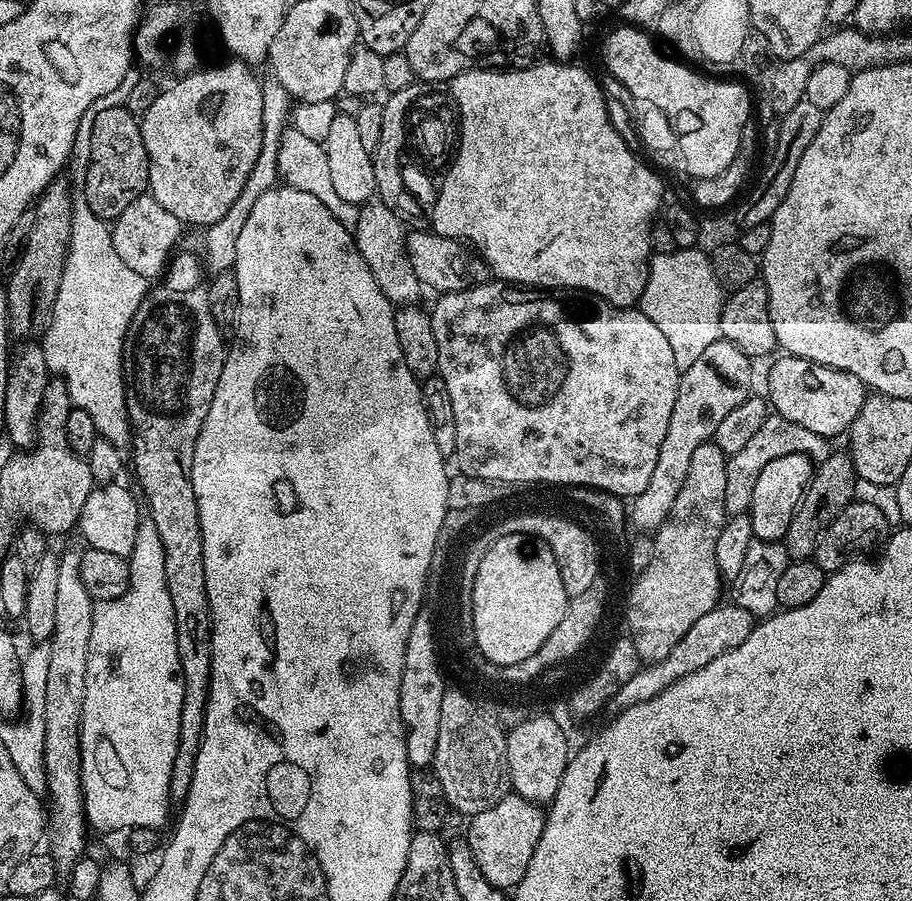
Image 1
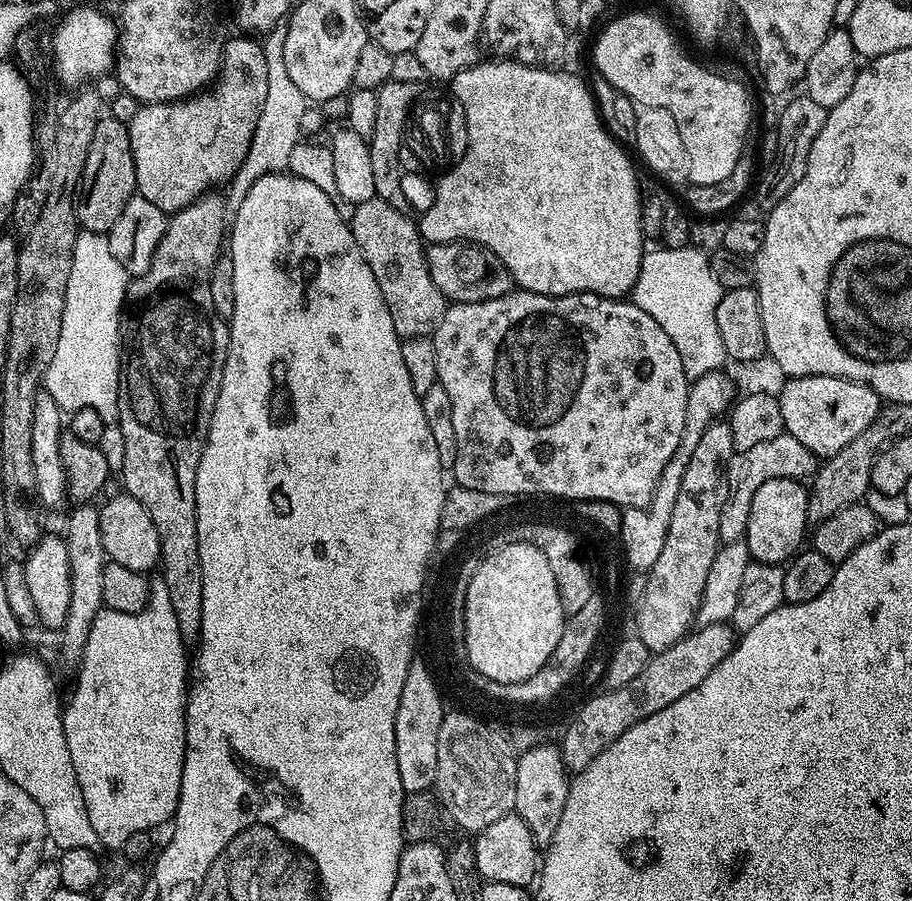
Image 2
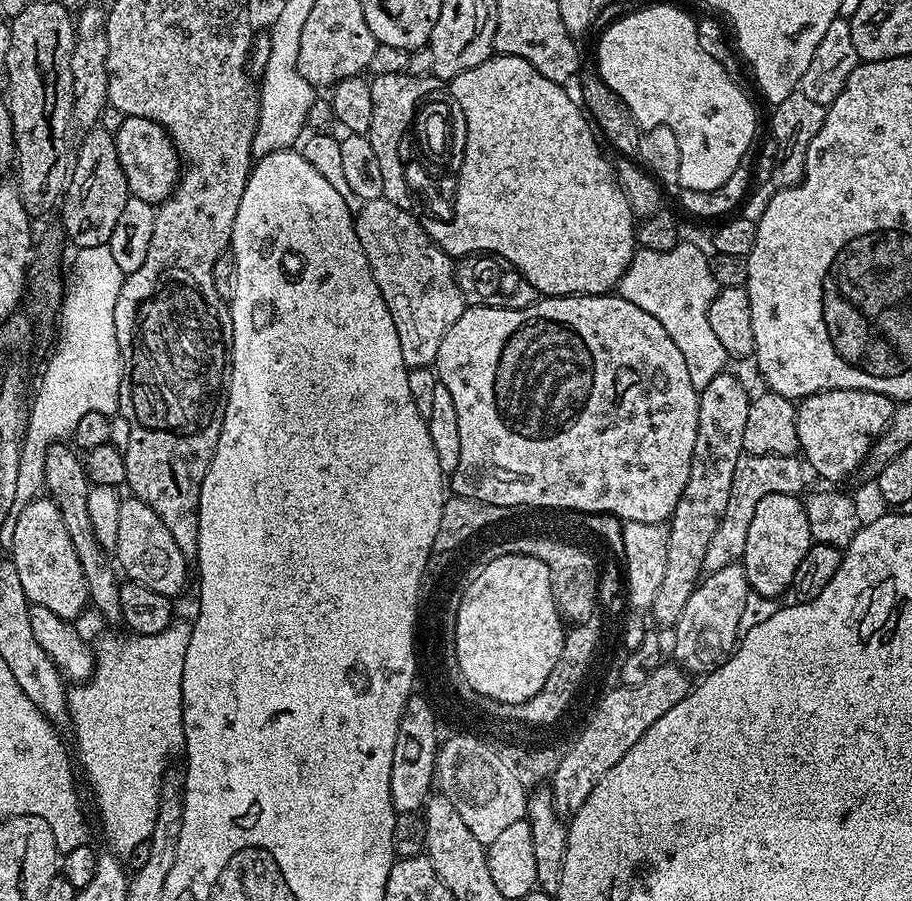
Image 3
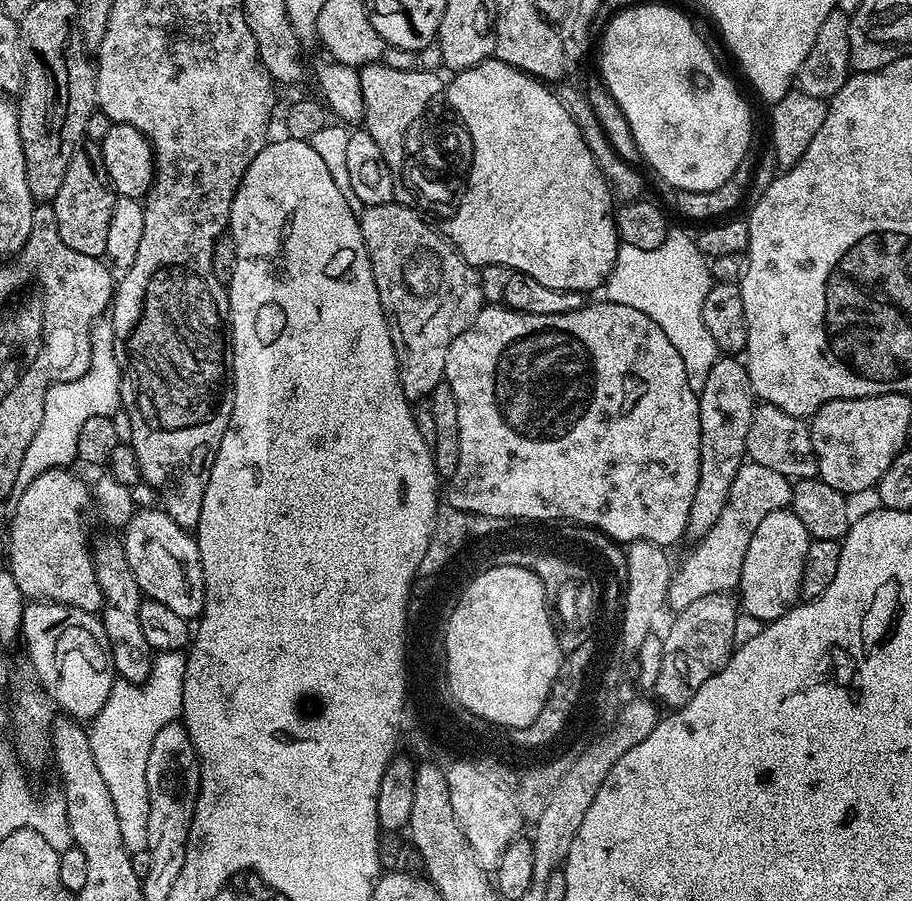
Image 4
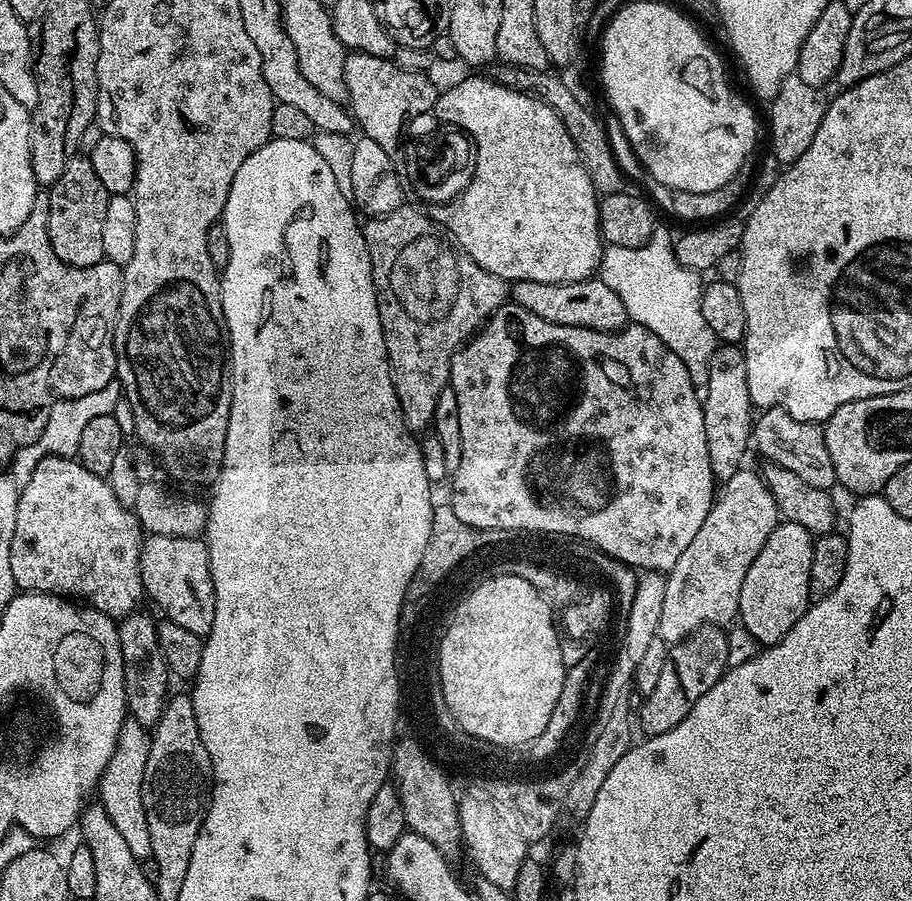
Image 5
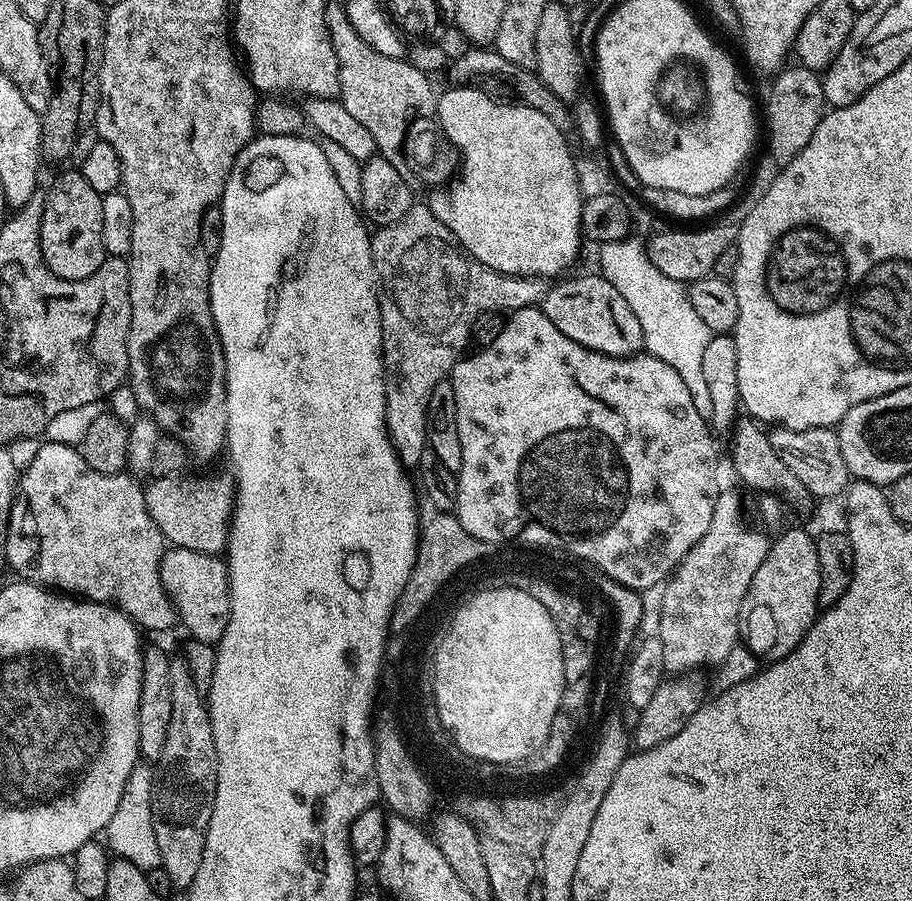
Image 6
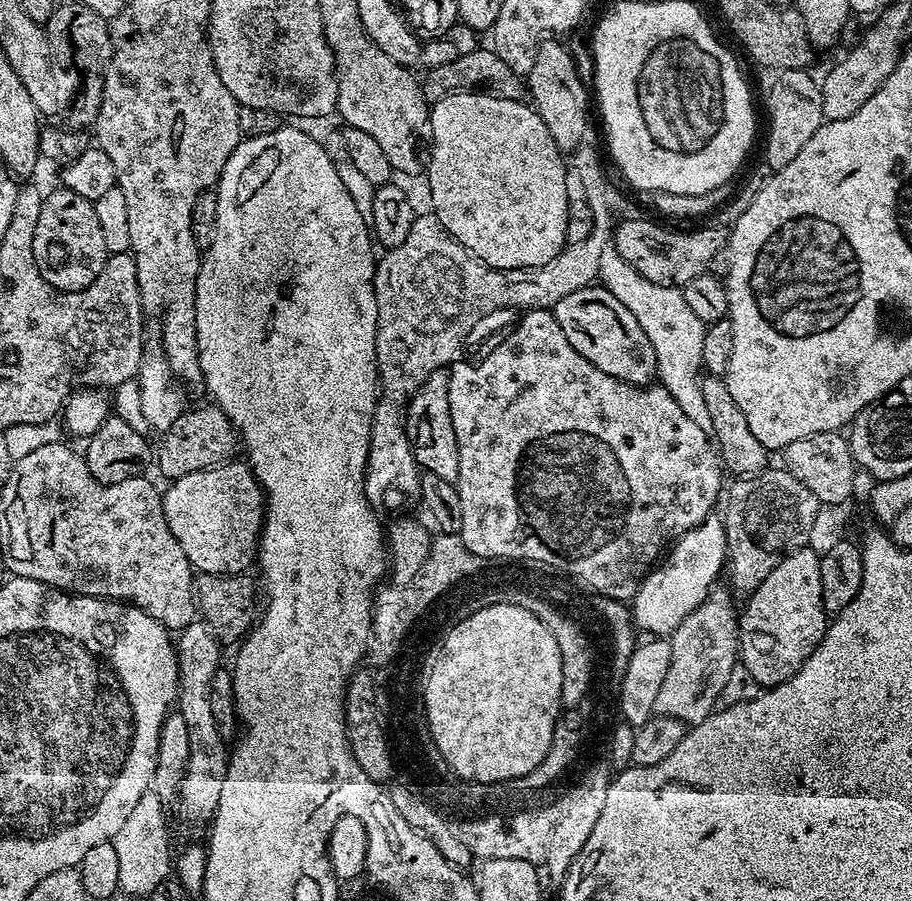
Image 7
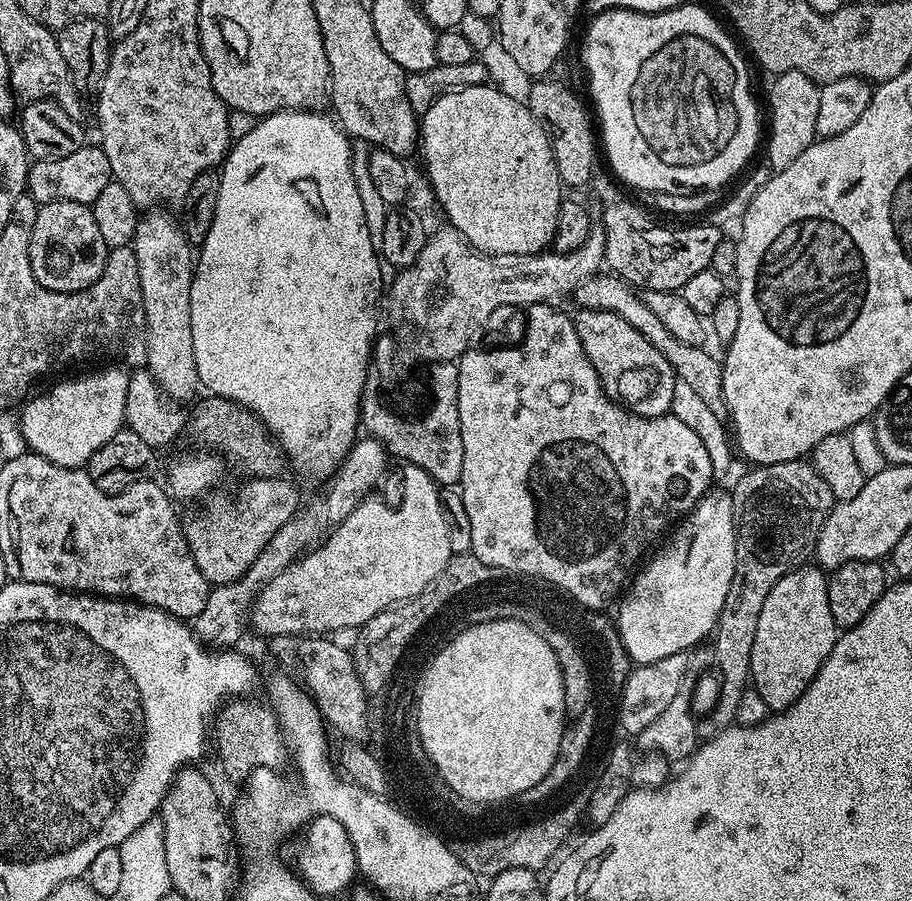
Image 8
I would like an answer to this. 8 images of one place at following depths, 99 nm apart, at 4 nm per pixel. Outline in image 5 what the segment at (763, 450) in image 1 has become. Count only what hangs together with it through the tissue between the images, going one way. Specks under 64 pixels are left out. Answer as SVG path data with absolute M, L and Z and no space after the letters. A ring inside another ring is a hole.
M745 466L734 478L719 485L706 522L698 535L686 546L682 558L666 576L666 598L662 602L662 618L658 618L658 634L669 646L686 639L704 625L728 626L740 611L740 591L746 570L758 558L758 550L766 546L766 538L781 523L774 494L761 479L759 471Z

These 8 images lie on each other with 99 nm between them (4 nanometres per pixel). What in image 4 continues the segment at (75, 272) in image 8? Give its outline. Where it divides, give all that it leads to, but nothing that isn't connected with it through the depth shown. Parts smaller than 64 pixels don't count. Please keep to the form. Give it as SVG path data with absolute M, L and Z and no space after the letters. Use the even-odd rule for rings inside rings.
M81 140L74 146L74 154L70 154L70 166L66 166L66 178L62 178L58 194L50 201L54 218L58 218L58 234L62 242L66 242L70 250L78 250L78 254L103 257L106 234L110 230L110 214L114 210L116 197L108 182L99 143Z

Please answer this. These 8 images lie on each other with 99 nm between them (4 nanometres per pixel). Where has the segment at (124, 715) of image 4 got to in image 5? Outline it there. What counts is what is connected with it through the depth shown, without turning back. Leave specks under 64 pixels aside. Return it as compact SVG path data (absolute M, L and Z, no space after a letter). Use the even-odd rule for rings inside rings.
M126 722L118 734L116 749L98 785L99 803L104 805L106 814L110 814L110 822L114 822L126 846L130 846L130 854L134 854L139 861L152 854L150 826L146 826L146 810L142 806L142 770L146 770L149 739L145 725Z

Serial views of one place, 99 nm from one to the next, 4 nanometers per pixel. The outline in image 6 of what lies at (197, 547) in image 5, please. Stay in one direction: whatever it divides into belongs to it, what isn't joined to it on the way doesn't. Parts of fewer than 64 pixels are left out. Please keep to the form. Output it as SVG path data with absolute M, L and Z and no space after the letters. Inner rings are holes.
M169 547L160 563L162 586L176 608L179 623L191 639L219 644L228 625L230 598L228 597L228 566L220 556L202 554L198 550Z

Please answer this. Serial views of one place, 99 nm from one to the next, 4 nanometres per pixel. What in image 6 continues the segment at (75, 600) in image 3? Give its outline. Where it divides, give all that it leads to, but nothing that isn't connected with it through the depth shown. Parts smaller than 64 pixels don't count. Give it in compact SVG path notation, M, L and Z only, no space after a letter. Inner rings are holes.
M47 442L41 444L41 448L35 449L30 466L26 466L21 471L16 501L9 510L9 518L6 523L8 533L4 536L4 556L8 559L9 566L20 575L17 577L21 581L39 584L48 590L59 590L61 593L71 594L73 597L91 600L98 604L111 604L118 611L125 612L137 628L145 633L164 632L167 628L177 627L176 608L172 605L172 599L166 594L160 577L160 563L166 551L166 541L164 535L158 530L158 526L154 526L154 518L150 518L150 510L146 510L146 498L141 481L131 474L98 474L98 470L88 465L79 447Z

